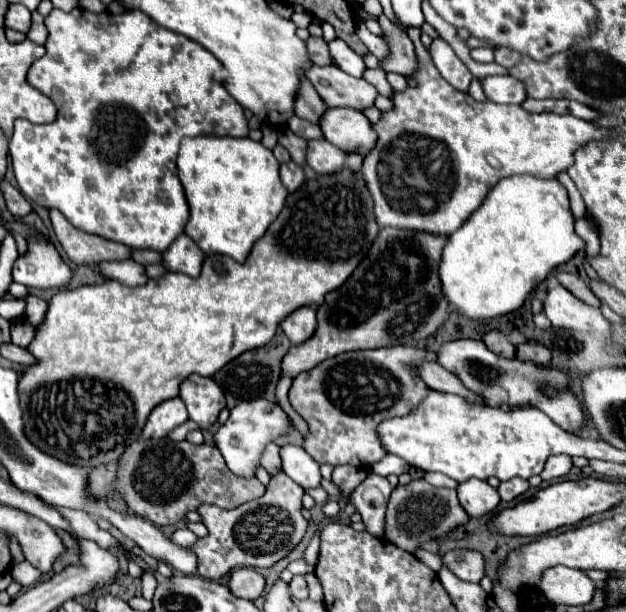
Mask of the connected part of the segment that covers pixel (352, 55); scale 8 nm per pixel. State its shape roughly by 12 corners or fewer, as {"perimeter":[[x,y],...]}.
{"perimeter":[[345,41],[329,43],[333,63],[353,77],[363,77],[363,57]]}

